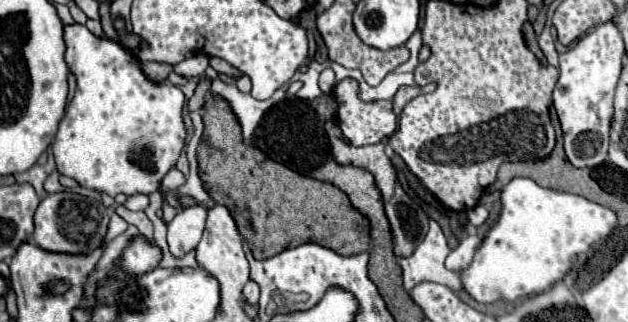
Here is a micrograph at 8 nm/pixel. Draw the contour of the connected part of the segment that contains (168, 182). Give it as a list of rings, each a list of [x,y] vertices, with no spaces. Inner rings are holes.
[[[171,168],[171,170],[167,172],[167,176],[163,178],[161,186],[163,186],[163,190],[175,190],[175,188],[179,188],[183,182],[185,182],[183,172],[177,170],[177,168]]]

